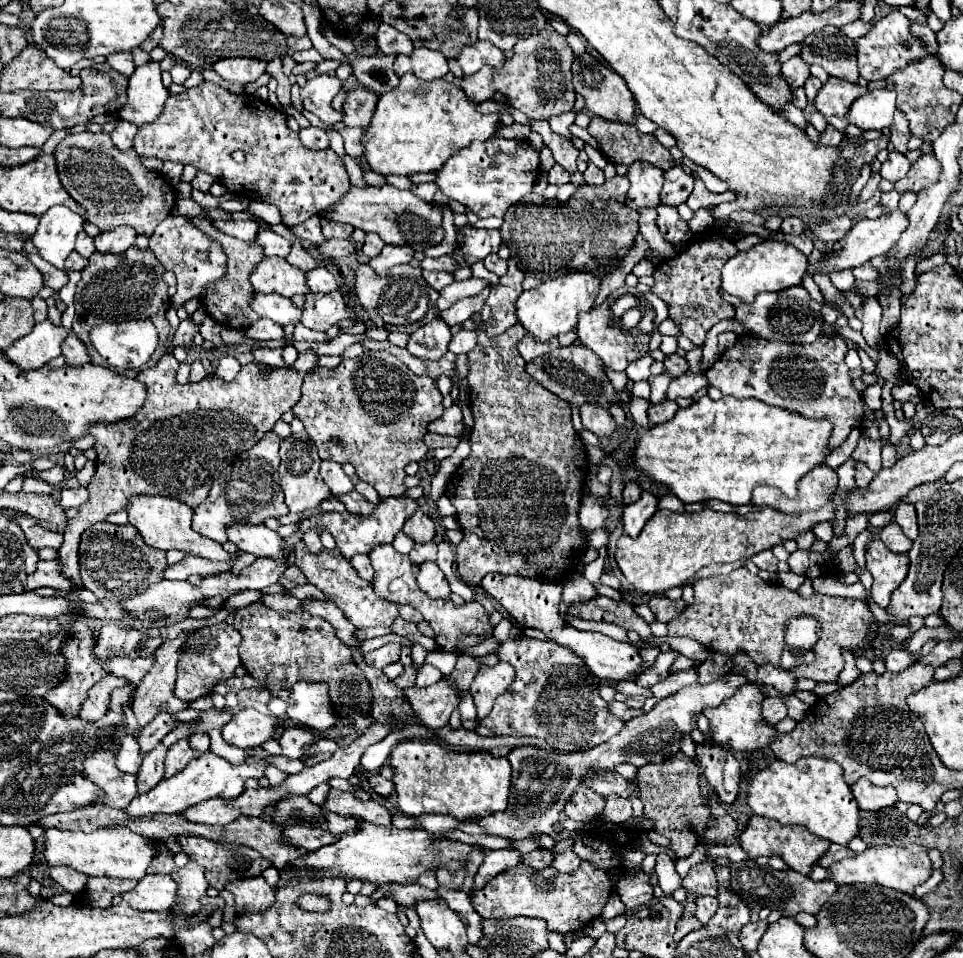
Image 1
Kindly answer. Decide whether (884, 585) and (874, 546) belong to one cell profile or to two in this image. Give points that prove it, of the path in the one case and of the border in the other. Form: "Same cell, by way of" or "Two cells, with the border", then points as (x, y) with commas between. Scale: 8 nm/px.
Same cell, by way of (887, 565), (882, 550)

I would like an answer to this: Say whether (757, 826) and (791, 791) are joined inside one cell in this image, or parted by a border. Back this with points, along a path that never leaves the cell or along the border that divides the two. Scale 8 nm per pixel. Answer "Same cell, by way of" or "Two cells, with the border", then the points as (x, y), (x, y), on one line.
Two cells, with the border (751, 814), (776, 820), (782, 825), (804, 826), (815, 836), (829, 840), (831, 844)

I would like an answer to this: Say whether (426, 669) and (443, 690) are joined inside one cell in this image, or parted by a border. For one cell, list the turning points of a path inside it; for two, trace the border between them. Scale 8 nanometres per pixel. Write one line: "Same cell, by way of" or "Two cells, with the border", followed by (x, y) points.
Two cells, with the border (416, 685), (418, 687), (427, 687), (431, 684), (434, 684), (435, 682), (438, 682), (439, 680), (441, 680), (441, 678), (444, 677)

